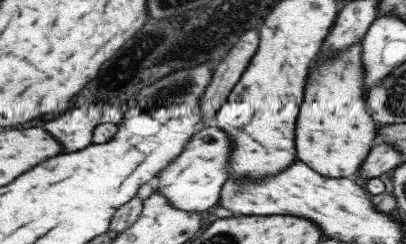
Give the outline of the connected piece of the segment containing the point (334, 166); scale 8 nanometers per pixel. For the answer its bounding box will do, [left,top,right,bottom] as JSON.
[294,39,377,178]

